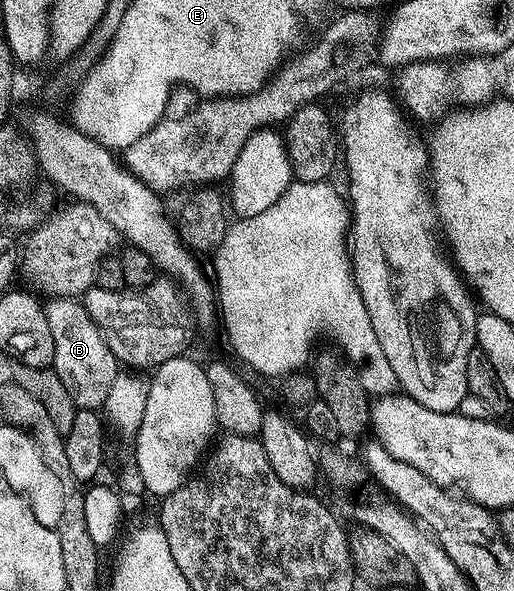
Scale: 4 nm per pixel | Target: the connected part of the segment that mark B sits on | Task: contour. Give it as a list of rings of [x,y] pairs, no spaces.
[[[78,298],[52,299],[45,310],[49,334],[53,336],[53,370],[61,377],[61,385],[69,389],[69,397],[73,397],[76,408],[99,411],[109,397],[113,381],[121,374],[119,360]]]

